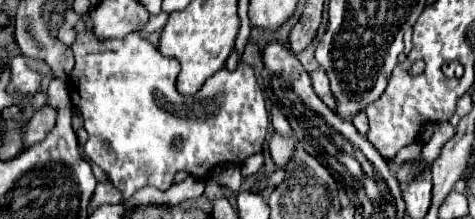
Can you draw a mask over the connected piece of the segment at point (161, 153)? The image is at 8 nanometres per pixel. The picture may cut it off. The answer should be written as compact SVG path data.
M78 22L76 30L78 38L72 46L76 66L68 80L68 88L72 104L84 116L84 128L88 132L84 154L108 174L110 182L122 192L124 200L144 186L154 186L162 192L168 190L174 184L174 174L180 170L194 178L208 178L210 172L220 164L242 164L248 156L264 152L270 118L264 94L250 64L238 62L234 72L224 66L222 70L226 72L216 72L196 96L186 98L176 90L176 78L180 72L178 60L162 56L140 34L132 32L122 40L98 40L90 30L84 28L82 22Z

